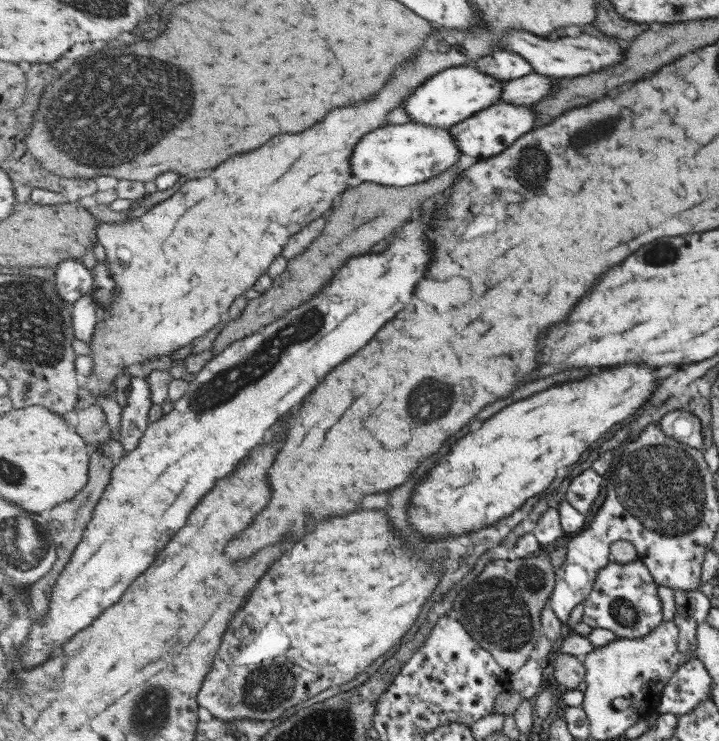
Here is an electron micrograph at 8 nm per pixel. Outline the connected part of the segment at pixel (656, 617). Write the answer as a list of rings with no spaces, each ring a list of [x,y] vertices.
[[[611,560],[600,570],[593,585],[593,592],[584,604],[583,622],[591,628],[610,630],[617,638],[642,638],[665,621],[659,585],[653,578],[652,571],[641,560],[633,561],[631,564],[621,564]]]

